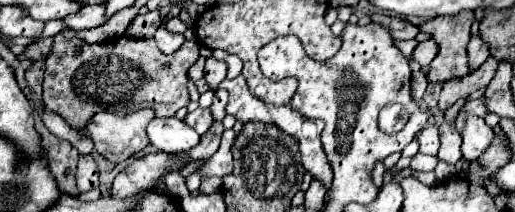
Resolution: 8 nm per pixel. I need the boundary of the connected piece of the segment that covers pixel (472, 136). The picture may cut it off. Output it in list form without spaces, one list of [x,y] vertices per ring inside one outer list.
[[[466,116],[466,124],[462,130],[462,156],[466,160],[476,160],[492,142],[494,132],[490,126],[486,126],[484,118],[478,116]]]

